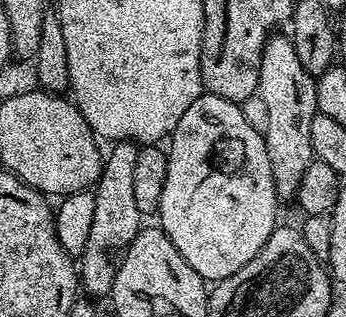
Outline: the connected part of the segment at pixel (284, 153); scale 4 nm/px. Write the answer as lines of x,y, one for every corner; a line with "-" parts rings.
303,66
296,72
300,78
300,92
261,91
258,96
258,100
264,103
264,145
270,154
270,170
274,174
276,194
281,201
297,199
306,166
310,166
314,159
310,146
310,122
314,122
318,115
315,102
317,81
307,70

